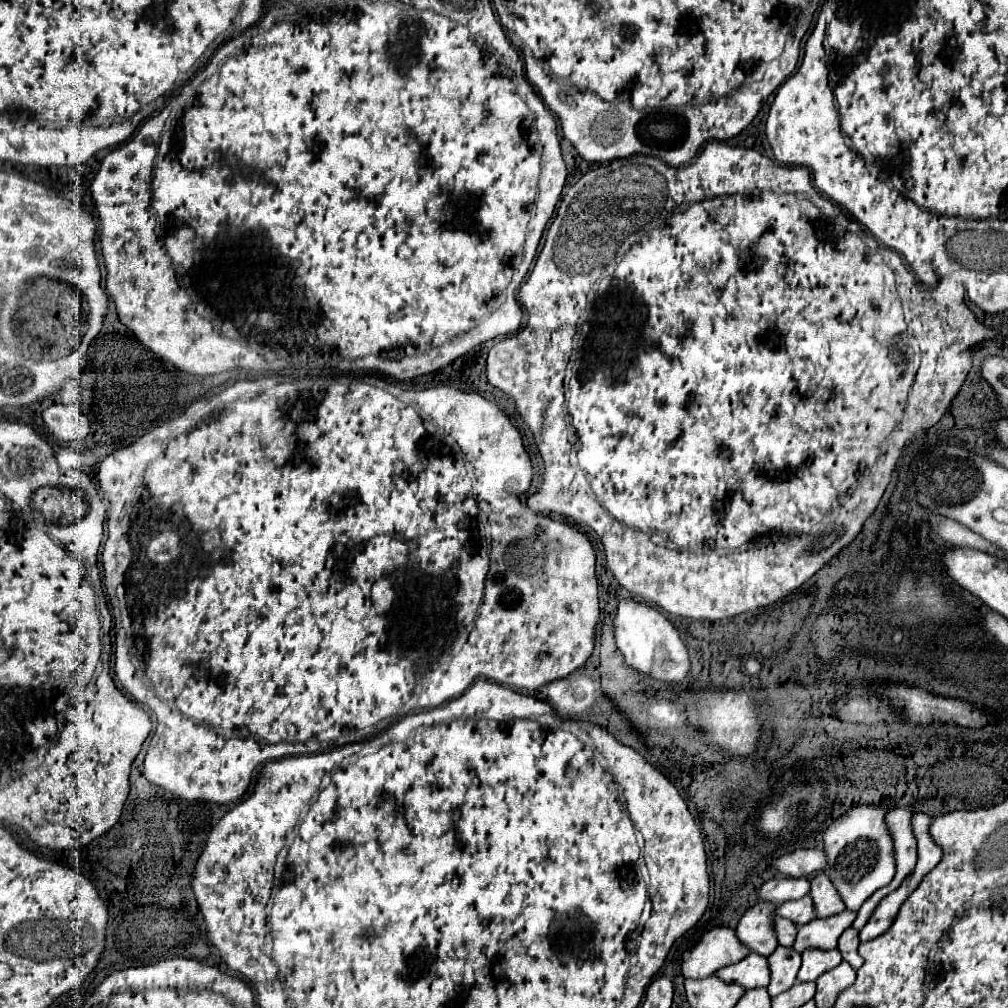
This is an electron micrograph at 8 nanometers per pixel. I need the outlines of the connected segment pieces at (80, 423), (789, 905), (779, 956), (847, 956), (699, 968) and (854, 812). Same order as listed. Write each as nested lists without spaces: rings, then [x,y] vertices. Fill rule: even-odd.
[[[52,404],[42,412],[42,418],[46,428],[52,432],[52,436],[62,442],[82,440],[90,432],[88,418],[82,414],[78,406]]]
[[[804,896],[800,900],[790,900],[786,904],[780,904],[780,906],[776,906],[776,916],[782,916],[782,918],[792,920],[796,926],[808,924],[810,920],[816,918],[814,916],[812,898],[810,896]]]
[[[778,946],[772,956],[768,956],[770,966],[770,996],[782,994],[796,982],[796,974],[800,968],[800,954],[794,948]]]
[[[854,928],[844,930],[844,934],[842,934],[840,940],[838,940],[838,950],[842,952],[842,958],[844,958],[854,970],[858,970],[858,968],[862,966],[862,956],[858,954],[858,944],[860,944],[860,940],[858,940],[858,932],[856,932]]]
[[[716,926],[702,934],[700,942],[682,954],[684,978],[708,978],[716,970],[740,962],[750,950],[726,926]]]
[[[856,806],[836,818],[824,832],[824,852],[828,858],[828,876],[840,892],[848,910],[858,910],[866,898],[894,878],[894,846],[884,824],[884,808]]]

